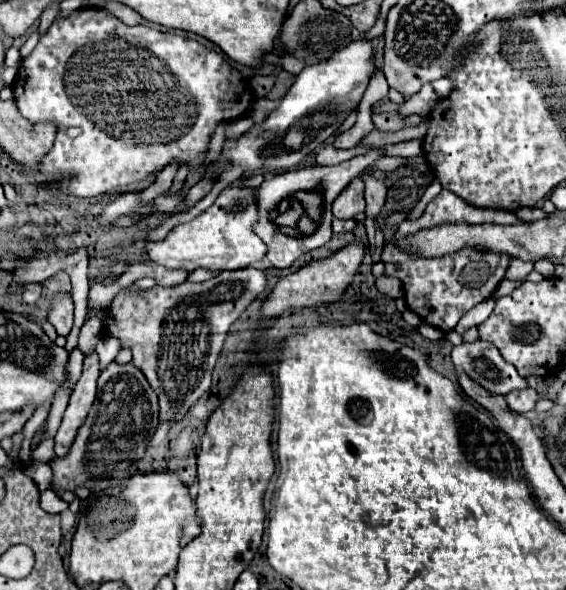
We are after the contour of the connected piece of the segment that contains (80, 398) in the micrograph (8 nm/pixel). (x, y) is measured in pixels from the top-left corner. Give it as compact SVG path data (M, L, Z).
M91 353L85 357L83 375L71 393L61 427L55 435L54 453L57 457L65 457L69 453L79 427L87 419L87 413L97 393L97 377L99 377L99 361L97 361L97 353Z

